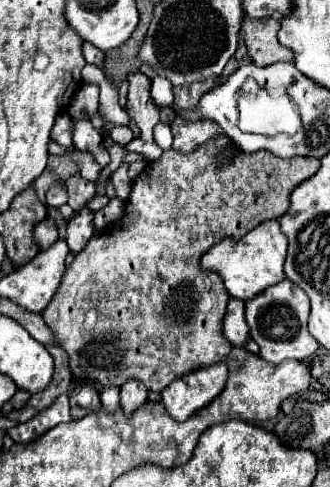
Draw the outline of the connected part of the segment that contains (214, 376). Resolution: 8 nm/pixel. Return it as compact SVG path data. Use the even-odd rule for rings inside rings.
M224 362L188 374L184 380L174 380L164 392L162 402L166 412L178 422L188 420L206 408L226 386L228 366Z

